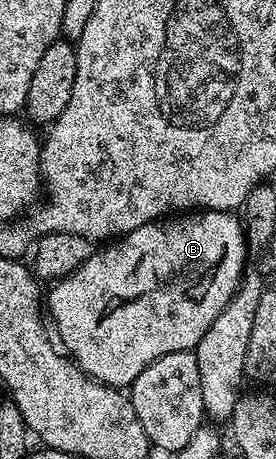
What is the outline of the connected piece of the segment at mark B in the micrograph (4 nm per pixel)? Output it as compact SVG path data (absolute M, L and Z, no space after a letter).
M194 210L192 213L177 213L164 221L143 225L102 247L105 247L102 251L101 248L94 250L93 255L87 257L87 261L83 261L83 265L79 265L79 269L75 269L75 273L71 273L65 279L56 280L50 286L53 288L47 291L47 315L55 328L55 335L60 346L64 348L69 358L85 372L86 376L97 380L98 383L106 383L107 386L118 389L128 388L135 381L135 377L139 377L139 373L143 373L143 369L147 369L147 365L159 361L159 357L163 357L167 353L194 350L207 329L210 329L212 322L219 317L219 313L222 313L224 307L231 301L237 287L241 284L242 276L247 271L245 229L242 220L232 211Z

